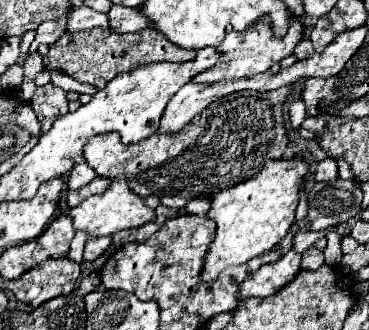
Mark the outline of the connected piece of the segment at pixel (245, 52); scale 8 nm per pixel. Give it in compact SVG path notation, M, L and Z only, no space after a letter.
M266 19L258 21L256 25L252 25L248 31L244 33L236 33L234 29L226 31L226 37L222 41L218 49L218 65L198 73L198 77L194 77L194 83L218 83L218 81L226 81L226 79L244 79L244 77L254 77L258 73L268 71L274 63L280 63L284 57L292 55L296 43L302 39L302 23L298 19L292 21L288 33L280 39L272 37L270 31L270 23Z

